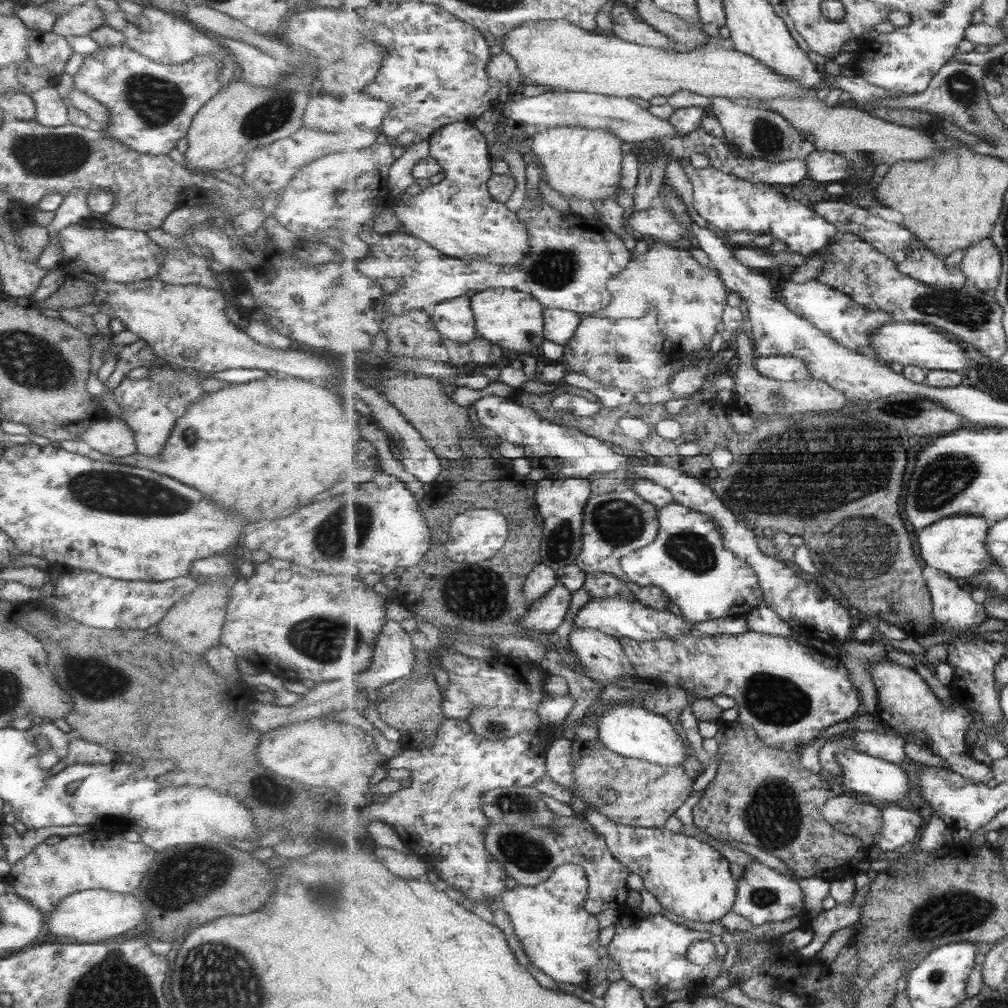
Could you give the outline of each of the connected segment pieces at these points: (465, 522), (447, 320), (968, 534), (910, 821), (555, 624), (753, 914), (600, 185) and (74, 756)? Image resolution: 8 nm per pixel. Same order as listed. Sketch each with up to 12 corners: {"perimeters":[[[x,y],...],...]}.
{"perimeters":[[[491,508],[462,514],[447,554],[475,564],[510,537],[509,519]],[[469,296],[437,304],[431,317],[447,341],[479,336]],[[957,514],[917,533],[928,566],[955,578],[995,563],[991,522]],[[897,803],[882,808],[881,852],[913,843],[923,818]],[[558,583],[520,618],[527,631],[553,633],[571,604]],[[755,862],[733,911],[757,930],[804,910],[800,882]],[[550,128],[531,136],[546,184],[565,199],[614,198],[623,140],[608,130]],[[70,738],[56,769],[73,764],[107,764],[116,756],[89,741]]]}

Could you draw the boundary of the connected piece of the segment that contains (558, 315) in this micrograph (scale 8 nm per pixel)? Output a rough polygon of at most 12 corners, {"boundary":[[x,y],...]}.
{"boundary":[[544,307],[546,339],[570,344],[583,320],[578,312]]}

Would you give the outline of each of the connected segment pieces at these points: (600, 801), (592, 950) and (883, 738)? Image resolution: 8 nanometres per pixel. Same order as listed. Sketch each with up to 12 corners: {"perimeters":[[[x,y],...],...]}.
{"perimeters":[[[574,740],[587,806],[625,826],[663,828],[693,792],[682,766]],[[563,864],[500,897],[529,961],[582,987],[613,963]],[[857,731],[861,752],[899,765],[907,740],[895,733]]]}

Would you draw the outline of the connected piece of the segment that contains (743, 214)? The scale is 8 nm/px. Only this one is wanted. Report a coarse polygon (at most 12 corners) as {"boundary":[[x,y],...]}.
{"boundary":[[684,170],[696,212],[807,257],[840,231],[792,185]]}

